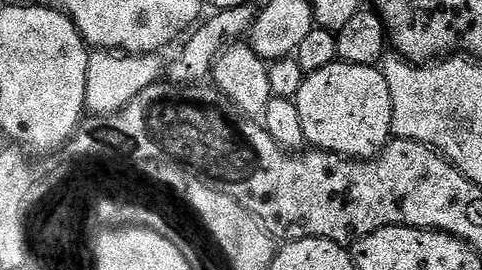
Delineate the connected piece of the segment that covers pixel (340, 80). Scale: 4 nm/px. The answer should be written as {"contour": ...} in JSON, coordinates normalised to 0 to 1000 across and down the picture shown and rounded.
{"contour":[[[689,230],[678,252],[633,281],[612,374],[643,544],[710,570],[714,585],[763,593],[784,581],[815,511],[811,341],[782,244]]]}

